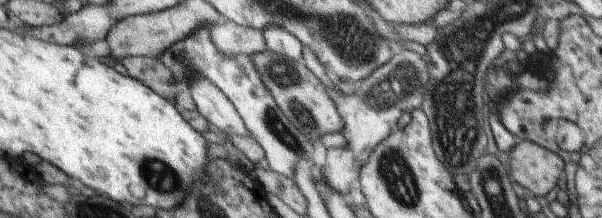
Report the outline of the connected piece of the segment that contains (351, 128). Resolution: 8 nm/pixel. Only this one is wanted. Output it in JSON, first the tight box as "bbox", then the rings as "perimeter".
{"bbox":[319,49,427,198],"perimeter":[[[404,49],[397,50],[392,60],[359,81],[354,94],[344,94],[338,89],[328,88],[328,94],[343,122],[339,132],[344,138],[343,147],[327,148],[325,164],[319,168],[330,190],[349,198],[349,190],[357,184],[360,171],[370,158],[371,152],[396,127],[402,112],[412,112],[420,108],[427,86],[427,75],[427,60],[413,51]]]}

